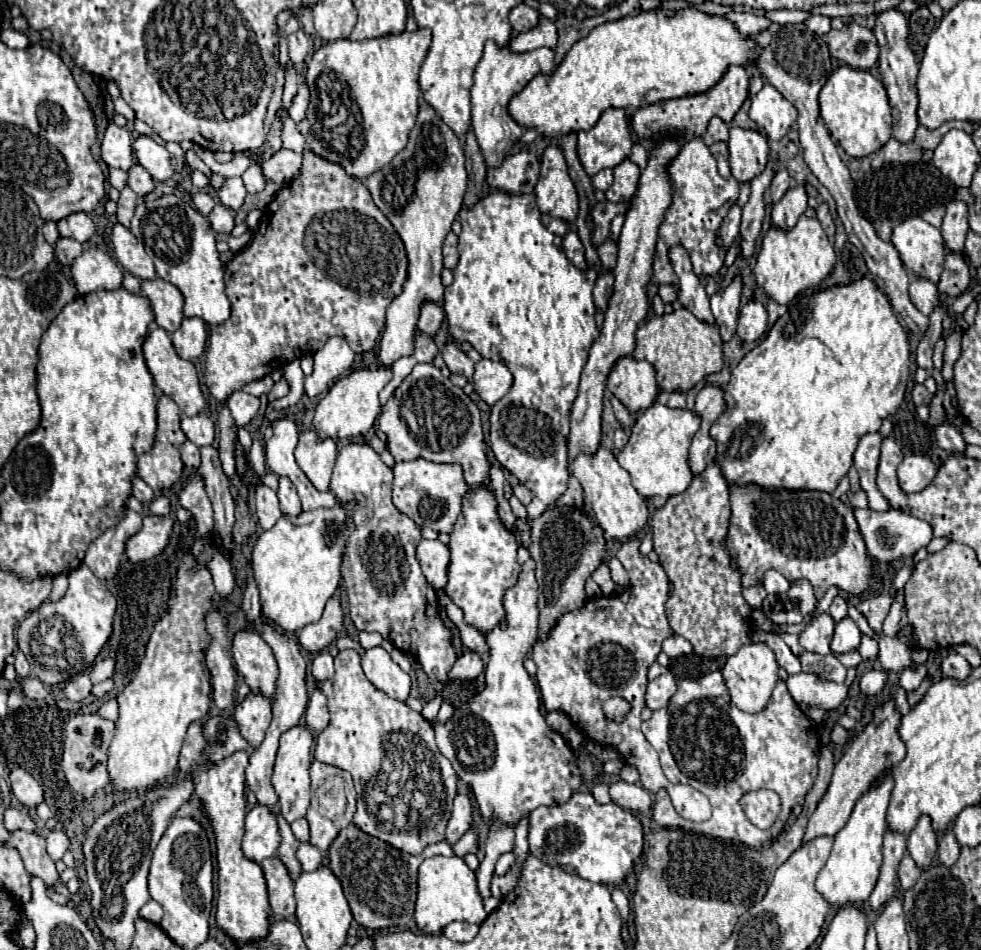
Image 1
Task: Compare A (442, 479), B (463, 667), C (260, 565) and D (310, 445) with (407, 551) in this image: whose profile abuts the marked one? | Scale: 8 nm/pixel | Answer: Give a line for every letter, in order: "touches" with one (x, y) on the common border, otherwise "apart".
A: touches (396, 506)
B: touches (452, 666)
C: touches (349, 535)
D: touches (332, 469)

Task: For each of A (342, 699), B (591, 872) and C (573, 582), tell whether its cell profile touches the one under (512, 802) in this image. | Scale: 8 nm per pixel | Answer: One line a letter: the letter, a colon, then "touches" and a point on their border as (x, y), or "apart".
A: touches (440, 751)
B: touches (558, 804)
C: touches (537, 596)

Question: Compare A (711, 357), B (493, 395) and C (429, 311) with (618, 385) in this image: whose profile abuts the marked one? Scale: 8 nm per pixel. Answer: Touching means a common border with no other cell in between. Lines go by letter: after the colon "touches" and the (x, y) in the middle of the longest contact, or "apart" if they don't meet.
A: touches (652, 365)
B: apart
C: apart

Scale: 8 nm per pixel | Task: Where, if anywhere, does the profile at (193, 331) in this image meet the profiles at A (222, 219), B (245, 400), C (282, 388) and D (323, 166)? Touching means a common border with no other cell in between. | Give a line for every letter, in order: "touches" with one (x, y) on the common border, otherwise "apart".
A: apart
B: apart
C: apart
D: touches (207, 341)

